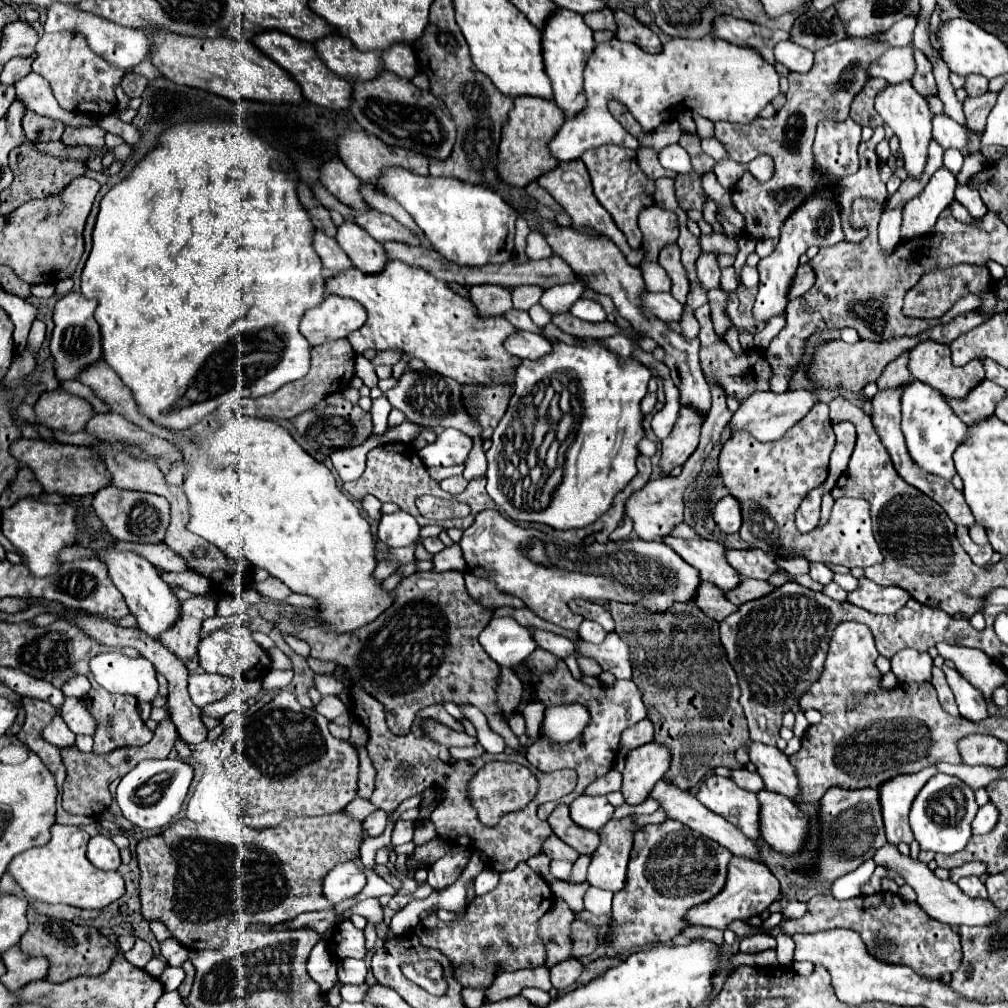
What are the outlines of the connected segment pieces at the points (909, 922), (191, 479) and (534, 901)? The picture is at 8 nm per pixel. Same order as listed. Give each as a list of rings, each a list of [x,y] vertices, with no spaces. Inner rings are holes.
[[[892,893],[858,895],[846,901],[838,901],[826,895],[816,895],[808,901],[808,911],[804,917],[784,921],[780,927],[772,931],[772,935],[776,935],[778,929],[782,929],[788,935],[794,935],[794,933],[824,931],[824,927],[848,927],[862,935],[868,951],[876,959],[908,965],[916,973],[926,975],[930,979],[940,979],[944,971],[952,973],[954,969],[960,967],[962,961],[958,933],[954,933],[948,925],[928,917],[918,903],[906,903]]]
[[[232,417],[228,421],[224,421],[220,425],[220,429],[216,433],[212,433],[208,437],[208,441],[204,441],[200,445],[200,457],[192,463],[188,475],[186,475],[186,483],[184,483],[184,491],[190,503],[190,521],[188,521],[188,529],[196,535],[200,535],[202,539],[206,539],[208,543],[214,543],[220,551],[224,551],[226,557],[236,559],[236,561],[248,561],[254,567],[262,567],[266,569],[272,577],[280,579],[292,593],[298,595],[310,595],[316,605],[316,617],[322,619],[326,625],[332,627],[334,633],[348,633],[354,631],[358,627],[364,627],[366,623],[374,621],[378,615],[382,615],[390,605],[394,595],[390,591],[382,589],[382,583],[374,577],[374,569],[378,565],[376,561],[376,541],[372,537],[370,531],[370,523],[362,517],[360,509],[338,489],[334,475],[330,473],[330,469],[326,469],[324,463],[318,463],[314,457],[310,457],[292,437],[286,429],[282,429],[280,425],[266,421],[266,419],[256,419],[256,417]]]
[[[524,861],[512,871],[500,873],[498,887],[472,901],[482,911],[466,911],[462,921],[444,922],[438,919],[437,909],[432,908],[416,925],[414,935],[420,939],[420,945],[438,949],[450,959],[454,977],[462,989],[488,989],[498,973],[546,963],[546,947],[538,935],[538,921],[550,911],[552,903],[554,897],[548,883]]]

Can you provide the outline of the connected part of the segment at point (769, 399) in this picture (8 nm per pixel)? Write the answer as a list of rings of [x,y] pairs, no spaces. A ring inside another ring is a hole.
[[[808,389],[798,391],[786,391],[786,393],[772,393],[772,391],[754,391],[748,399],[744,399],[734,413],[730,425],[734,431],[748,431],[758,441],[776,441],[780,439],[798,419],[802,419],[814,405],[818,403],[818,397]]]

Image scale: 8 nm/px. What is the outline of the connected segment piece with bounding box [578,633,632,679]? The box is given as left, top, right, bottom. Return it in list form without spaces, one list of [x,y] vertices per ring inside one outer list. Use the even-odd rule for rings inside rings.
[[[616,633],[606,635],[604,643],[600,645],[580,641],[578,655],[594,657],[602,665],[602,669],[610,671],[616,679],[632,679],[632,663],[630,663],[628,645]]]

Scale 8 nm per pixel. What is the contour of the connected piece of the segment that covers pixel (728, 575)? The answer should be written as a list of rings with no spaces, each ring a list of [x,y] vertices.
[[[664,537],[664,543],[668,543],[684,561],[688,561],[692,567],[700,571],[700,577],[708,583],[714,583],[722,591],[732,591],[732,587],[740,585],[738,571],[726,561],[726,547],[718,541],[706,541],[706,539],[676,539],[676,537]]]

